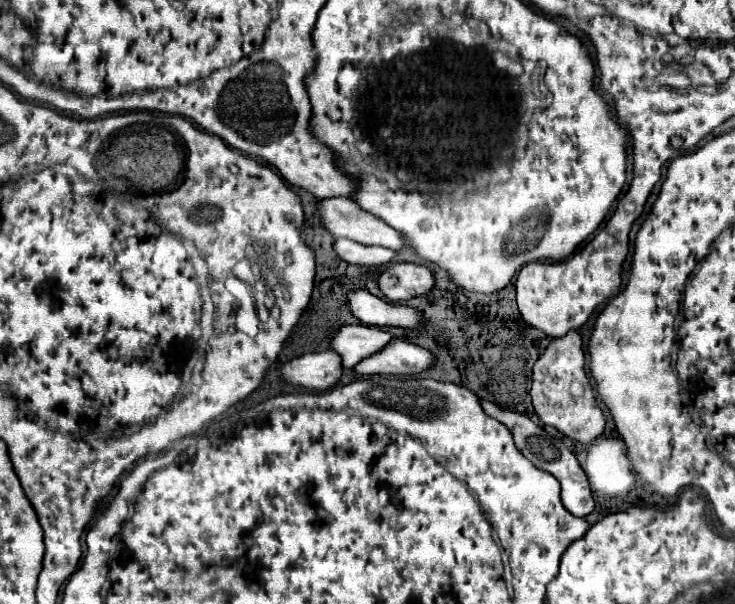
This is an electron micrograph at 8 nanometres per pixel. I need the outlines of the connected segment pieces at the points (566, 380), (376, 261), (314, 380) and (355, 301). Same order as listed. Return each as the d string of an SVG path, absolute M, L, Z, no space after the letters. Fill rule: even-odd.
M568 331L564 337L552 339L552 343L534 363L530 395L540 421L556 427L562 435L578 443L592 443L596 437L602 435L606 419L584 373L584 351L578 331Z
M336 239L334 241L334 253L352 265L384 265L388 263L396 253L386 247L366 247L350 239Z
M320 351L320 353L304 353L280 367L282 381L288 385L326 391L338 383L342 375L340 355L334 351Z
M350 291L346 295L350 313L364 325L394 325L394 327L416 327L420 315L406 305L392 305L368 291Z

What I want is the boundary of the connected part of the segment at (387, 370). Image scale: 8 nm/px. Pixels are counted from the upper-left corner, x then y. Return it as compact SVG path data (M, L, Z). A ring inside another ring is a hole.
M392 339L386 349L360 361L354 371L362 377L368 375L418 375L432 365L434 357L430 351L406 343L402 339Z

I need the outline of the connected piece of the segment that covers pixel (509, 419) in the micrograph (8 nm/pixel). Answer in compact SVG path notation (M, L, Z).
M480 401L480 405L482 405L482 409L484 409L486 415L498 419L502 425L506 425L506 427L510 429L510 433L512 433L512 437L514 437L514 445L518 447L518 451L520 451L526 459L530 459L538 469L552 473L552 475L560 481L560 487L562 487L560 499L562 499L564 507L566 507L572 515L576 515L576 517L586 517L588 513L592 513L592 509L594 509L594 499L592 499L592 491L590 491L590 485L588 485L588 477L586 477L586 473L582 471L580 463L576 461L574 453L572 453L560 439L554 439L554 437L546 435L542 427L538 427L536 423L532 423L532 421L530 421L526 415L522 415L522 413L514 413L514 411L508 411L508 409L500 409L496 403L490 403L490 401Z

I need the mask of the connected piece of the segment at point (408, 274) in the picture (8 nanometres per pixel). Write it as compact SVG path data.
M396 263L378 277L378 287L390 301L408 301L432 289L434 279L424 265Z

